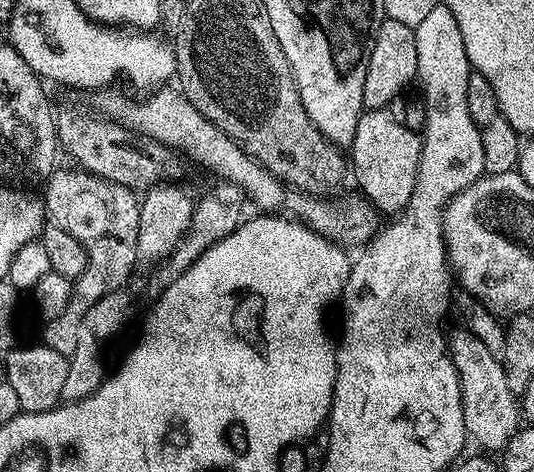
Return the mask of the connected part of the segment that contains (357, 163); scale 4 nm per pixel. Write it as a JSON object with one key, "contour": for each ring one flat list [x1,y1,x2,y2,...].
{"contour":[[387,108,364,109,363,115,357,120,357,132,349,147,353,178,359,181,358,189,362,197,384,215,395,213,398,215,411,205,423,147,420,135,416,131,414,134,401,119,394,118,391,112]]}

